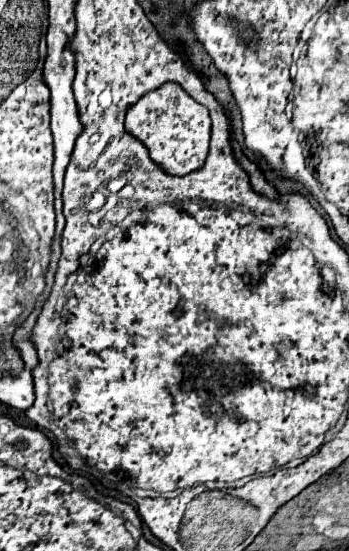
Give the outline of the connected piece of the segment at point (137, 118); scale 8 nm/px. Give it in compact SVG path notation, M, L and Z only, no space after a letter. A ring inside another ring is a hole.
M169 81L159 89L143 95L135 105L129 107L125 123L131 135L147 145L153 161L159 163L167 173L187 175L203 167L211 137L209 109L187 95L187 91L179 83Z

